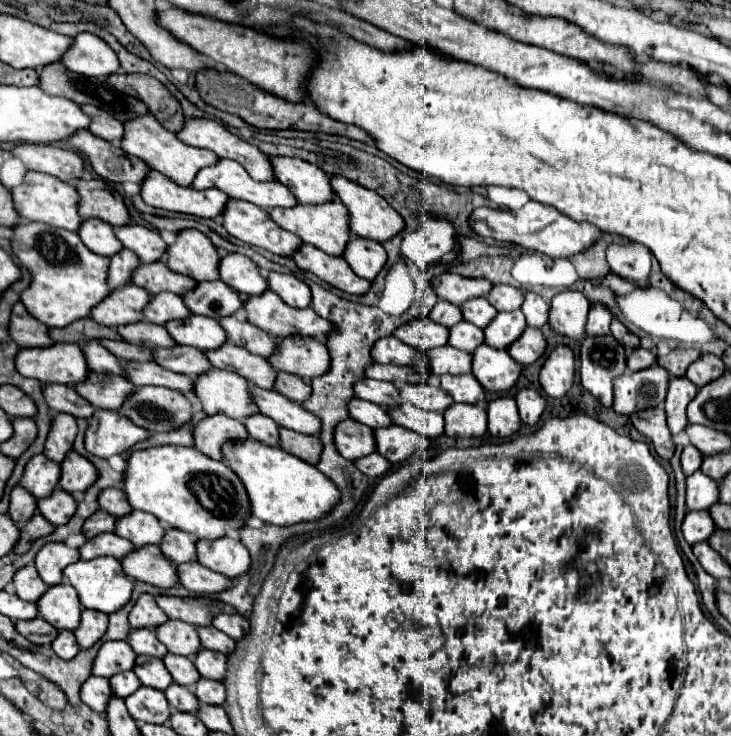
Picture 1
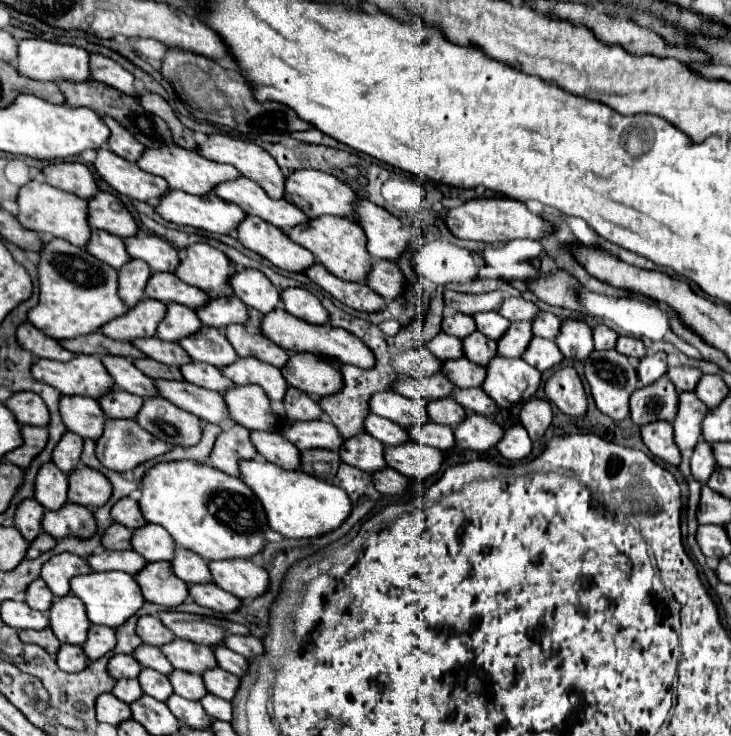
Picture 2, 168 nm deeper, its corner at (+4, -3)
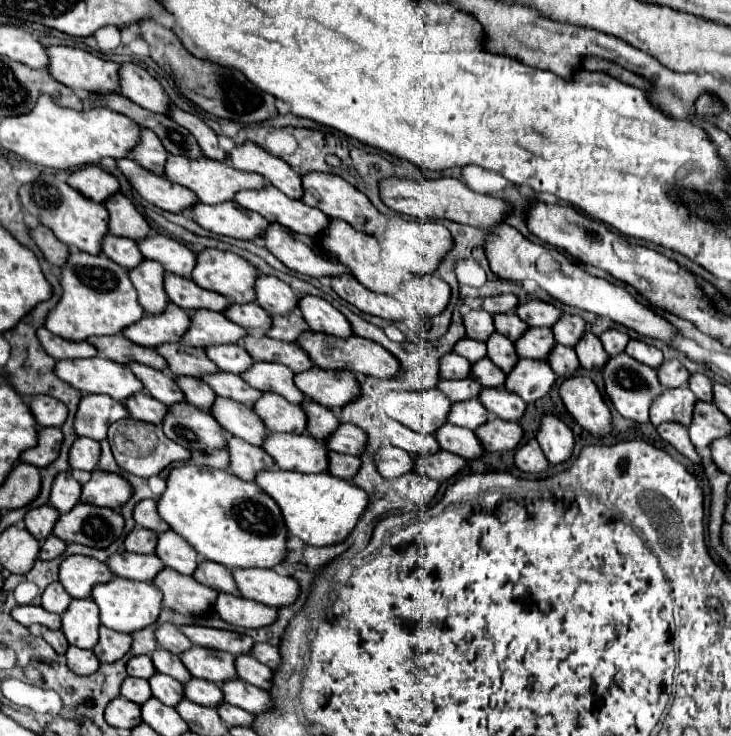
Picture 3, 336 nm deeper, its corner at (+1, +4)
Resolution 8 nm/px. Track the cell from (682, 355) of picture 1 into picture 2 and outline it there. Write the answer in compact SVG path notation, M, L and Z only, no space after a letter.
M670 366L666 376L672 380L672 384L676 386L678 392L690 392L696 386L696 380L702 376L702 372L698 368L686 368L686 366Z

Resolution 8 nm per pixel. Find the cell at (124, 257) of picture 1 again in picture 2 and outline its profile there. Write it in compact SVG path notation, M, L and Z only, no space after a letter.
M130 260L118 270L118 296L130 308L144 298L144 286L152 270L142 260Z

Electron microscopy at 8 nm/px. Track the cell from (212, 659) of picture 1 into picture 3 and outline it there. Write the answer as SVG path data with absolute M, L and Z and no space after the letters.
M243 679L227 681L227 685L221 685L221 689L225 693L227 703L241 707L253 715L261 715L261 713L273 709L273 701L271 701L269 693L245 683Z

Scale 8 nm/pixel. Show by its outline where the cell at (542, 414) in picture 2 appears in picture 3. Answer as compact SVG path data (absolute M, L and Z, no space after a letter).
M545 415L541 421L541 429L537 433L537 441L553 465L561 465L571 459L575 437L573 431L553 415Z

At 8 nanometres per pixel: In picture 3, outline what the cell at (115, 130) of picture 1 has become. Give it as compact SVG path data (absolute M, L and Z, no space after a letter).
M143 129L143 145L139 145L139 149L135 149L135 153L131 153L131 159L137 161L143 169L163 177L167 157L169 157L169 153L163 147L163 143L159 141L159 137L155 133L151 133L149 129Z

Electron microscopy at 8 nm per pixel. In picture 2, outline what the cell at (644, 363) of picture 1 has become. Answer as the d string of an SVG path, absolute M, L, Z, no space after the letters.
M656 352L656 354L646 354L644 358L640 358L636 374L640 384L652 384L654 380L658 380L660 376L666 374L666 354L664 352Z

